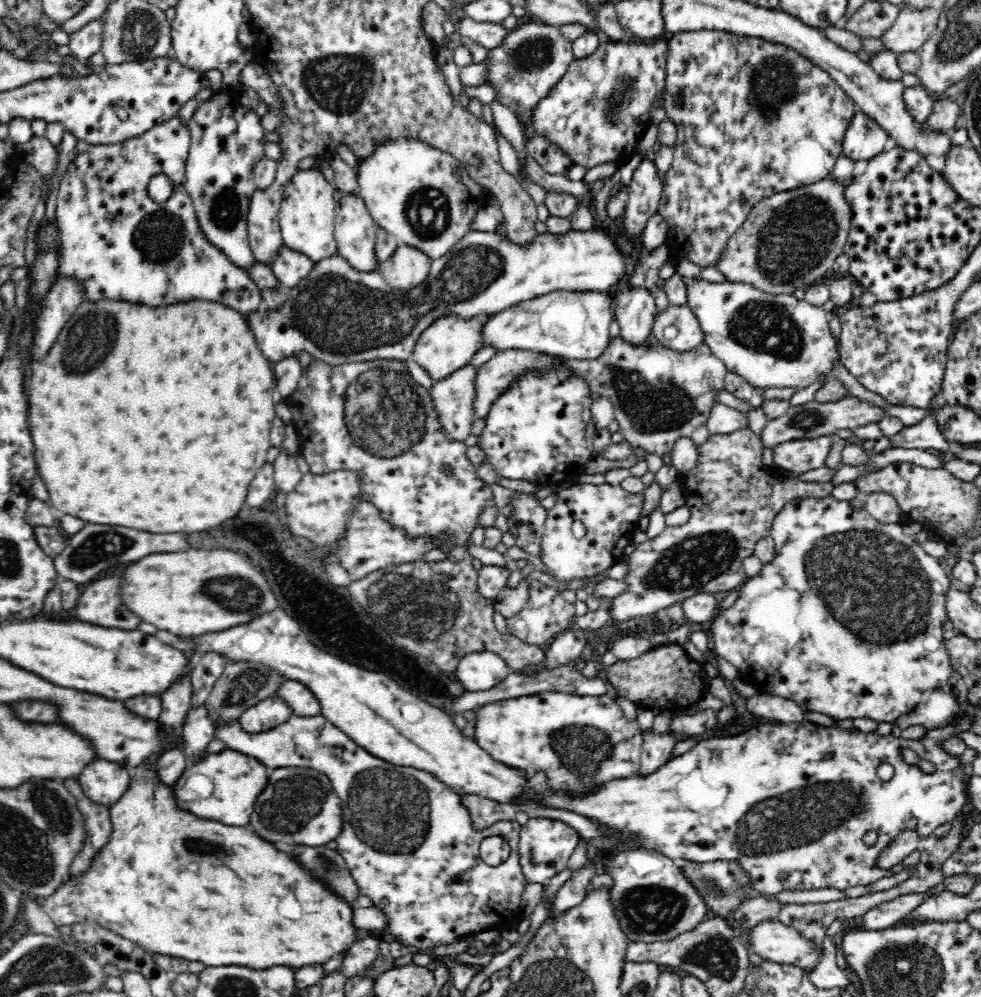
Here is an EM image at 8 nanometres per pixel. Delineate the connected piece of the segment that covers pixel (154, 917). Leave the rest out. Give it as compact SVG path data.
M184 676L178 680L170 690L167 690L161 696L161 714L157 718L157 731L161 739L159 740L159 749L155 753L146 756L145 761L132 768L132 779L126 792L121 796L118 802L109 806L108 812L112 823L112 832L108 840L98 849L98 856L94 855L90 859L90 864L84 872L75 877L65 878L60 886L45 898L42 906L46 914L50 916L55 926L74 926L82 922L91 922L97 924L114 934L137 943L140 948L155 953L177 956L202 962L206 967L225 967L228 965L238 965L240 967L252 967L254 969L265 969L276 965L286 965L290 967L302 967L305 964L325 963L336 952L354 944L354 933L358 928L352 926L352 908L346 906L329 888L325 887L320 880L312 880L306 876L292 860L288 854L276 850L274 846L268 846L264 840L258 838L256 834L246 832L244 828L234 828L234 826L225 825L215 820L206 820L196 816L190 811L182 809L177 802L177 796L174 795L173 786L178 782L178 778L184 774L189 763L185 754L176 746L176 742L182 736L184 722L191 708L191 679L190 676Z

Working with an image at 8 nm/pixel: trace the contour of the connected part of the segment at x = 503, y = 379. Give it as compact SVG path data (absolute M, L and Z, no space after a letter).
M530 350L497 351L487 362L476 368L472 418L484 419L492 403L500 393L528 369L549 369L553 367L553 355Z

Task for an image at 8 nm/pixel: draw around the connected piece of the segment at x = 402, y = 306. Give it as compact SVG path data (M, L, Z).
M605 228L588 231L570 229L562 234L538 233L533 241L515 243L496 232L472 229L442 258L432 260L424 282L408 290L392 288L377 271L360 272L339 254L319 260L311 271L298 281L296 288L288 289L287 299L277 309L256 309L244 319L255 338L260 352L270 362L280 362L292 356L309 354L313 360L340 366L372 360L408 360L419 336L435 321L453 316L471 320L492 317L518 304L558 290L568 292L607 292L612 284L628 270L630 257L621 252L612 235Z

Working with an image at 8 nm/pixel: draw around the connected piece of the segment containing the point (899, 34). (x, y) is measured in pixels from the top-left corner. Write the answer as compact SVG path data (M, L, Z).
M900 6L900 16L882 36L879 36L886 51L897 56L903 53L919 52L935 31L942 13L933 10L910 10Z

